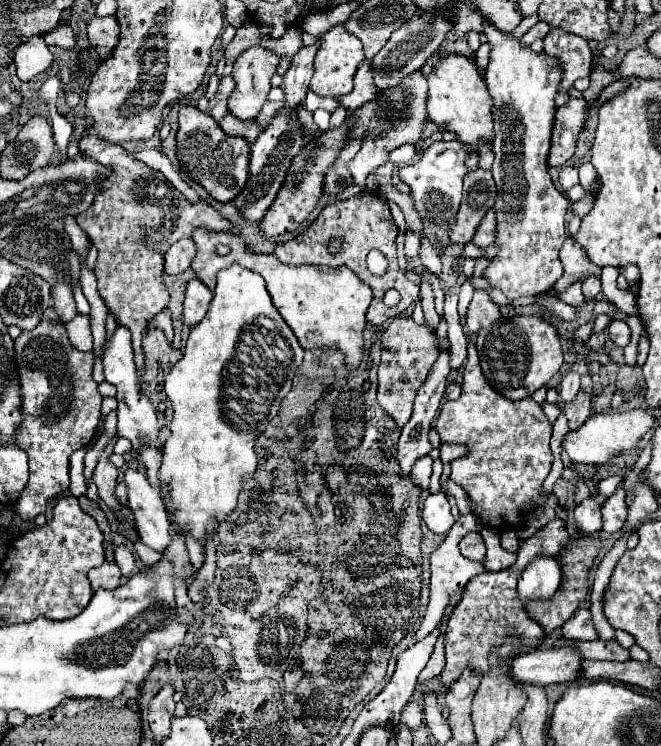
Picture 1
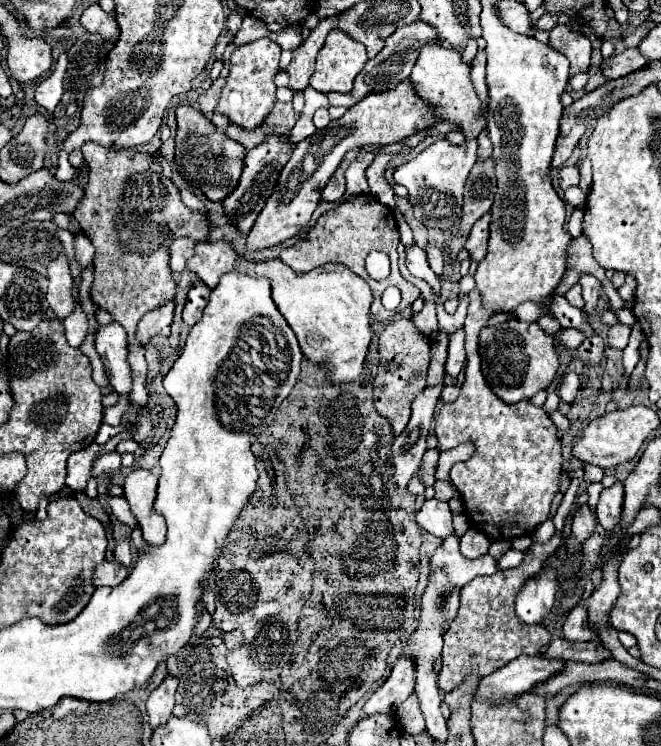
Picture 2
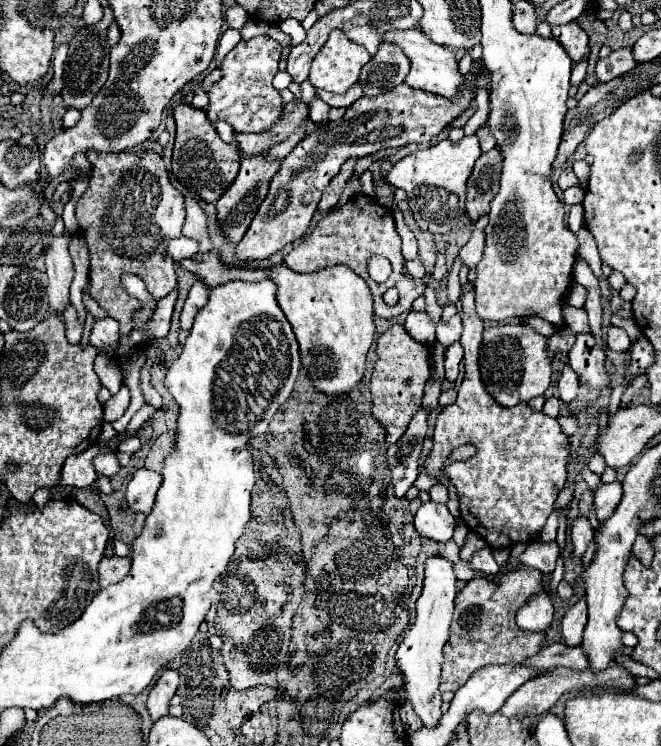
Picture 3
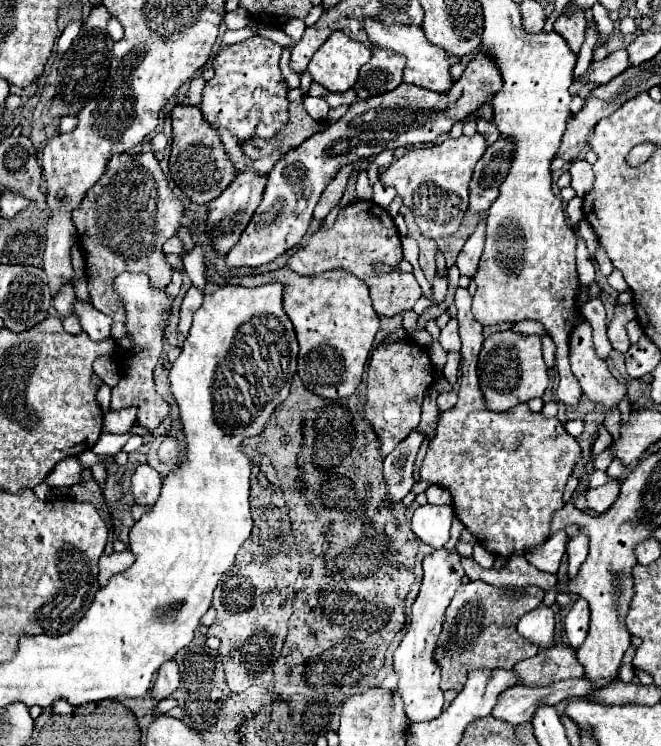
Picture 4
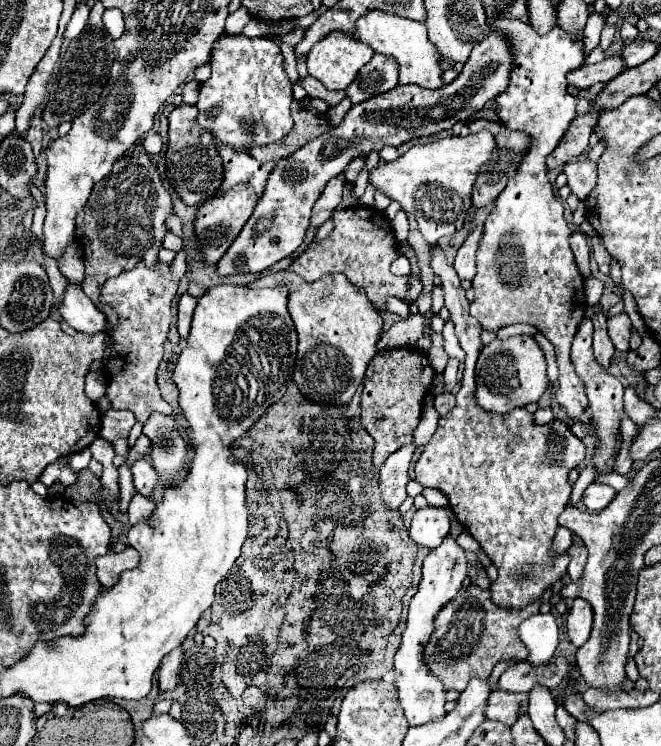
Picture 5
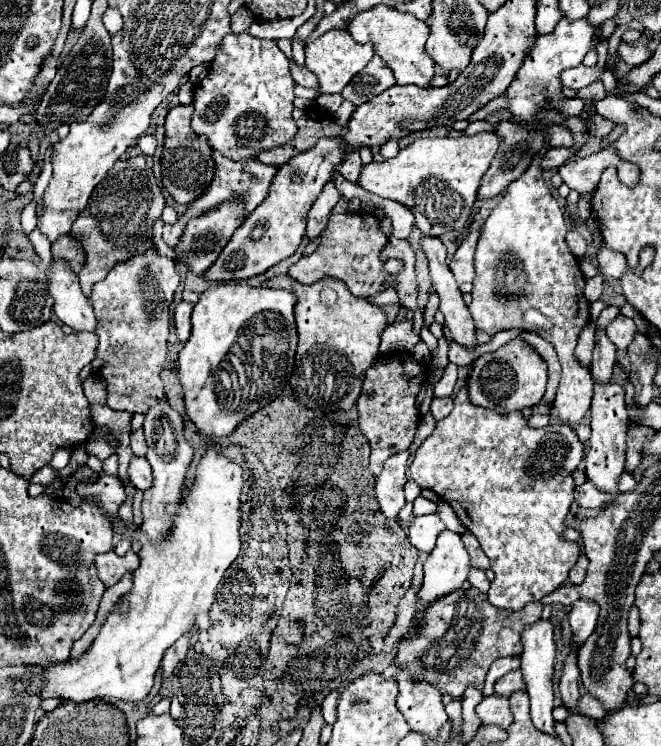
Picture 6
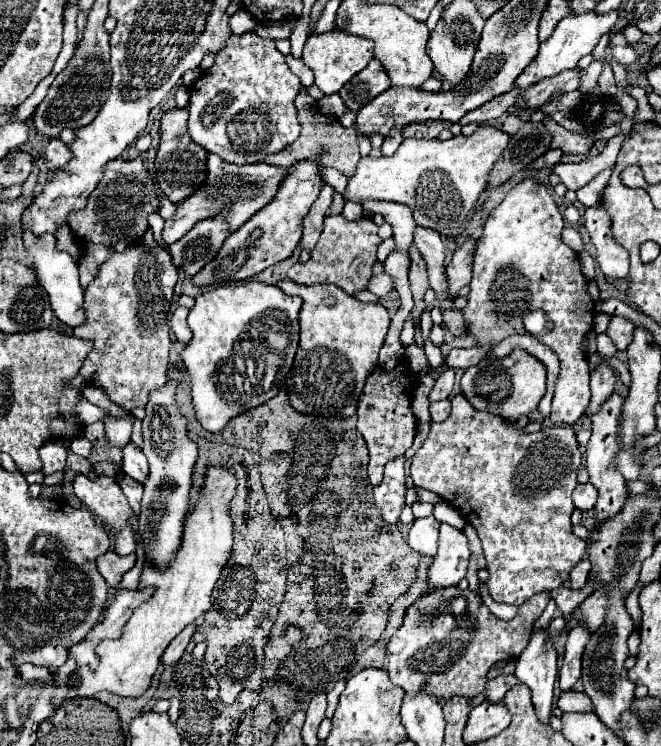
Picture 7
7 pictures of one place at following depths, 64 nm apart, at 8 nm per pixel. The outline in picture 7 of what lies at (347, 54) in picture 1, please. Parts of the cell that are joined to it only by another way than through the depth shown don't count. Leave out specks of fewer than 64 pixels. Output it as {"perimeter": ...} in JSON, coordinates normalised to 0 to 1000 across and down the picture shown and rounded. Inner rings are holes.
{"perimeter":[[[502,40],[493,46],[469,46],[466,56],[460,59],[457,80],[475,97],[478,115],[490,126],[511,123],[536,99],[542,99],[560,80],[566,78],[566,59],[563,54],[523,46],[517,40]]]}

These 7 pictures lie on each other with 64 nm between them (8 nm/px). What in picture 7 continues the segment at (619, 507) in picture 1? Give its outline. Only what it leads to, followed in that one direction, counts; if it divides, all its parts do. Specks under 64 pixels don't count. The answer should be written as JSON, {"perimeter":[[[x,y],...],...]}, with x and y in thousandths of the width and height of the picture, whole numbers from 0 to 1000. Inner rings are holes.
{"perimeter":[[[890,646],[890,649],[874,649],[868,662],[865,662],[865,670],[868,670],[868,678],[880,686],[887,684],[896,684],[899,676],[902,676],[902,668],[905,668],[905,660],[902,654]]]}

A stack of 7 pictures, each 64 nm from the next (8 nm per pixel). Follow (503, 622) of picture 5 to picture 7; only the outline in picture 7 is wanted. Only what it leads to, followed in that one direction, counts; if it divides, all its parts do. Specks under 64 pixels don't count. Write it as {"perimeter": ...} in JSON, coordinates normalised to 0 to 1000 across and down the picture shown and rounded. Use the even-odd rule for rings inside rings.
{"perimeter":[[[684,786],[641,794],[614,818],[608,839],[584,866],[584,901],[593,917],[611,922],[617,930],[654,930],[660,936],[723,933],[732,925],[738,898],[750,887],[787,879],[808,831],[826,818],[829,807],[832,794],[817,794],[817,799],[796,804],[772,834],[762,834],[711,791]]]}

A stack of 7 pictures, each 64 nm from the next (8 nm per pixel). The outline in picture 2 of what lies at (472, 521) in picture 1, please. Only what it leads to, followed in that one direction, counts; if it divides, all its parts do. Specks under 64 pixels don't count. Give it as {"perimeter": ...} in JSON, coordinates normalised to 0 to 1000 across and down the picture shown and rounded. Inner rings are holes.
{"perimeter":[[[687,716],[678,718],[669,727],[669,732],[657,740],[657,745],[651,748],[651,759],[663,759],[663,761],[675,764],[675,769],[681,775],[681,788],[702,786],[720,772],[729,772],[729,769],[741,772],[741,769],[753,767],[753,759],[741,743],[732,743],[720,751],[702,748],[696,743],[696,729]]]}

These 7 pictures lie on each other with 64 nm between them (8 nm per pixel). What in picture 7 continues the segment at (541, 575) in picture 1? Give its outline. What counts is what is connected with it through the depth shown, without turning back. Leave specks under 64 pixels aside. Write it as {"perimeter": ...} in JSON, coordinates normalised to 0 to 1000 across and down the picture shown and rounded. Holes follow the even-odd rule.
{"perimeter":[[[817,845],[808,855],[802,855],[796,871],[781,882],[778,906],[790,917],[802,920],[811,957],[820,968],[829,971],[835,952],[838,914],[844,906],[841,871],[829,861],[829,845]]]}

